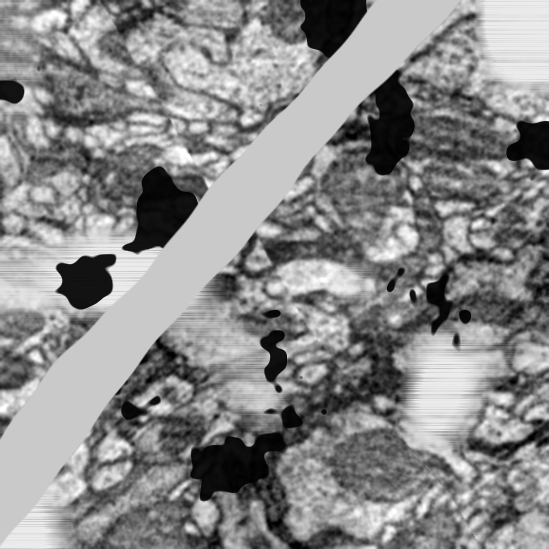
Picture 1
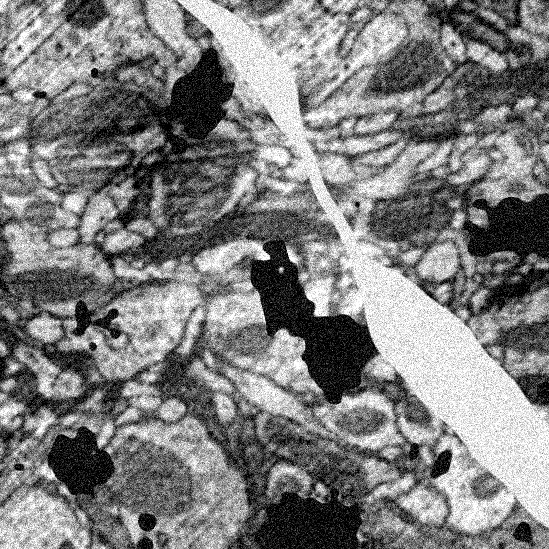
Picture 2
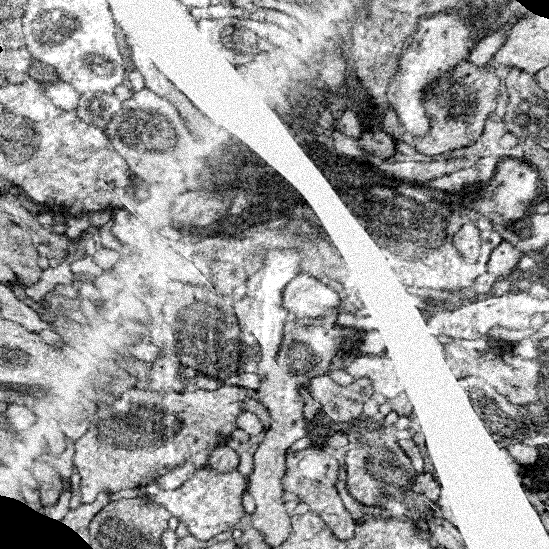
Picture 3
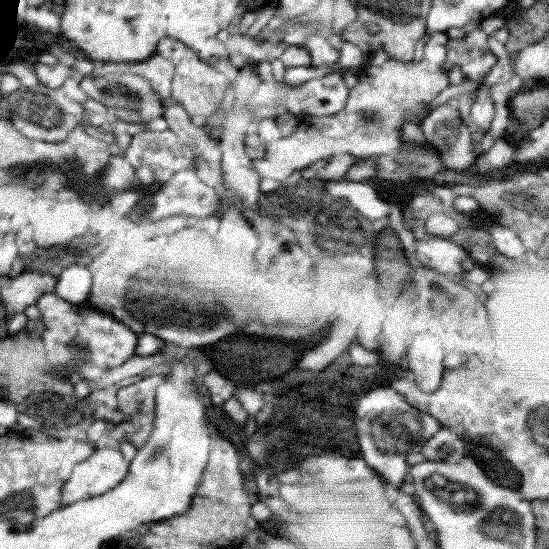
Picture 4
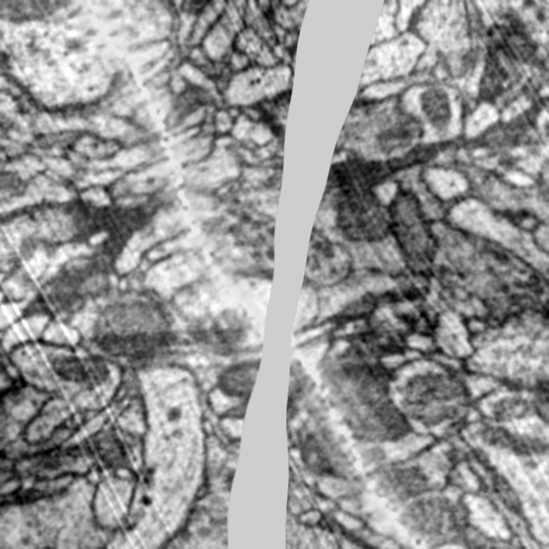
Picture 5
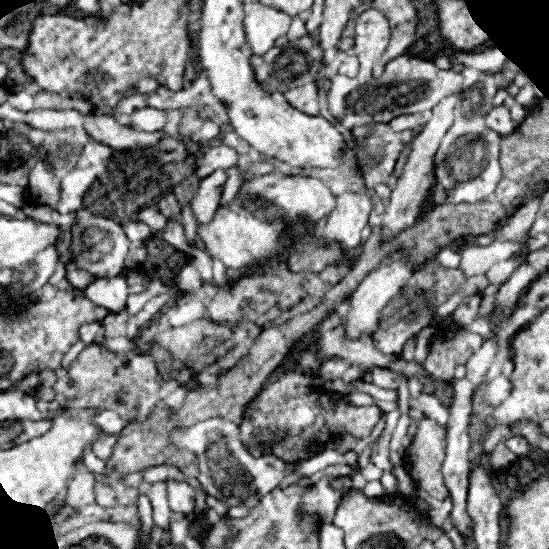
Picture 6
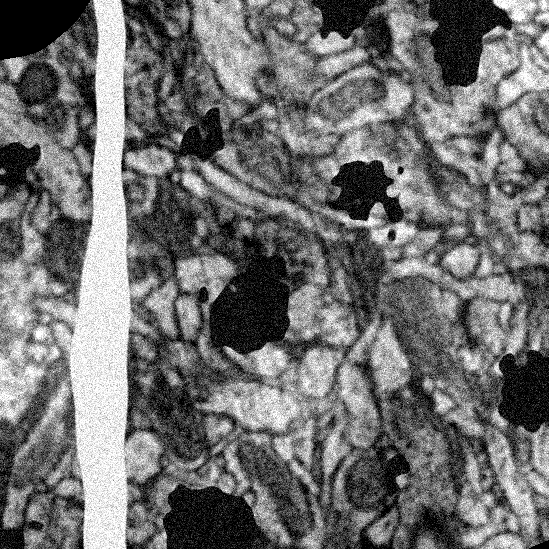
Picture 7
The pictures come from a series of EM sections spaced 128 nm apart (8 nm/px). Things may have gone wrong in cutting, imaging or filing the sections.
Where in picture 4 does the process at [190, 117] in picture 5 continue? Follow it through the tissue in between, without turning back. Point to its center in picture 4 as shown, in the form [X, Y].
[323, 97]

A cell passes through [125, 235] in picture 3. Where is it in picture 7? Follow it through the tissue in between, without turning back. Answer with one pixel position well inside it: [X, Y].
[147, 160]

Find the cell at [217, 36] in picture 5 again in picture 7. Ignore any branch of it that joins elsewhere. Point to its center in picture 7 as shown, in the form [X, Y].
[539, 216]

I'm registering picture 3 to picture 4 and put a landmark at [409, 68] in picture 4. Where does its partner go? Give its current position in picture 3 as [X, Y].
[115, 472]

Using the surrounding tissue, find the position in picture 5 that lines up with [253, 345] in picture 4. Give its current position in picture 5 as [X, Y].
[245, 351]

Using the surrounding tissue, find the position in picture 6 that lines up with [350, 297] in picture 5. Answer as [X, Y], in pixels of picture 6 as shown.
[200, 289]

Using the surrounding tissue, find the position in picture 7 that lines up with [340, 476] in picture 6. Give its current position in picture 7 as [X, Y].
[473, 151]

